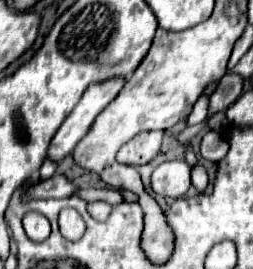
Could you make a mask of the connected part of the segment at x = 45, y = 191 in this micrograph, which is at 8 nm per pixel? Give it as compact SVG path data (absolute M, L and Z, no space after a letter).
M54 174L48 180L42 180L40 184L32 186L26 198L68 198L78 190L64 174Z

